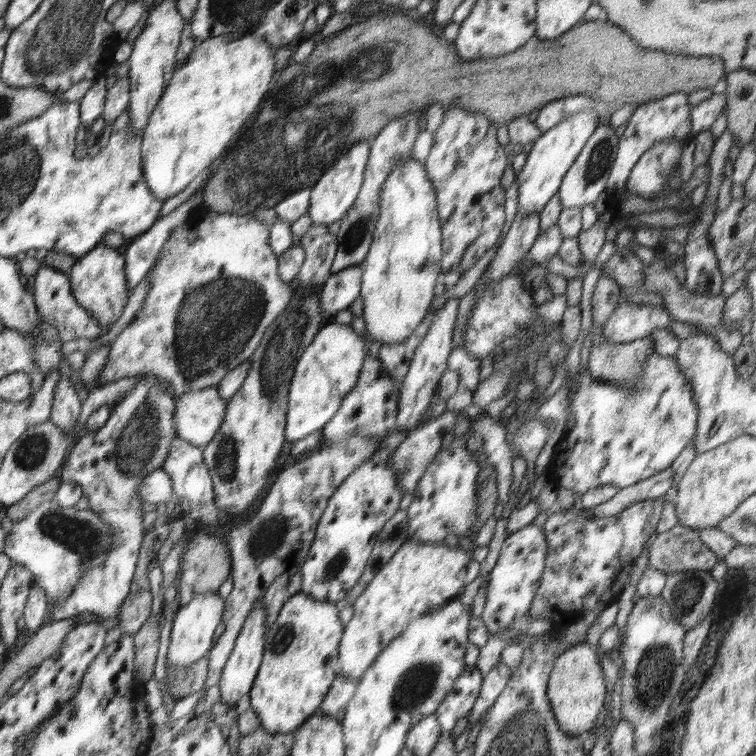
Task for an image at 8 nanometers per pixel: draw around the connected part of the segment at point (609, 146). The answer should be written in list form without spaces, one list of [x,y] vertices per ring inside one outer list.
[[[601,123],[594,130],[594,133],[562,179],[558,196],[560,196],[560,204],[563,208],[582,208],[584,205],[594,203],[600,197],[600,194],[605,190],[618,146],[619,138],[616,136],[616,130],[608,123]]]

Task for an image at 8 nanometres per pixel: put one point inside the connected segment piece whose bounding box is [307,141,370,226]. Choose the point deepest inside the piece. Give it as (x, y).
(333, 195)

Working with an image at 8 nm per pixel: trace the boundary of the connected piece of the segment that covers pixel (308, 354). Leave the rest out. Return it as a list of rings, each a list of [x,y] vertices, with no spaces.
[[[328,321],[296,362],[289,386],[285,442],[296,442],[321,430],[334,416],[345,396],[354,388],[362,370],[368,340],[360,337],[348,324]]]

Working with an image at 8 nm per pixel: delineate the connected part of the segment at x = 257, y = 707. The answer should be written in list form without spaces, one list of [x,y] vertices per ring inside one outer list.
[[[302,592],[296,593],[293,597],[289,598],[280,610],[278,617],[274,620],[274,623],[265,632],[265,645],[262,657],[262,662],[260,668],[258,669],[258,677],[254,680],[254,685],[252,686],[252,691],[250,691],[250,709],[252,709],[259,718],[261,722],[262,730],[270,734],[286,734],[294,733],[295,730],[322,704],[326,693],[332,687],[334,680],[339,673],[339,668],[337,666],[337,660],[339,655],[339,644],[341,641],[341,636],[343,635],[343,624],[338,620],[338,612],[340,607],[332,604],[332,602],[318,602],[315,601],[314,597],[304,594]]]

